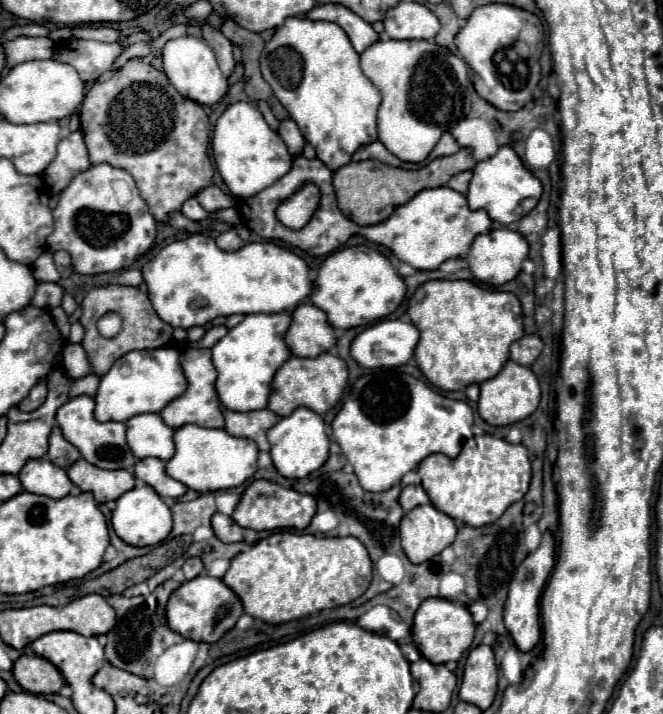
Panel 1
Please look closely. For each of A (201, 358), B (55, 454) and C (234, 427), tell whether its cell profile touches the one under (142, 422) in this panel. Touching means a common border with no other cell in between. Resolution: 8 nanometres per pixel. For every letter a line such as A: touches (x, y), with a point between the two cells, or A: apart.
A: touches (165, 423)
B: apart
C: apart

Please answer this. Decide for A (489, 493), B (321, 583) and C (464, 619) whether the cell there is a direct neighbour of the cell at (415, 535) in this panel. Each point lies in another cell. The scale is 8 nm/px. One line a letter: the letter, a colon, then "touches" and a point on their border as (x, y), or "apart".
A: touches (444, 512)
B: apart
C: apart

